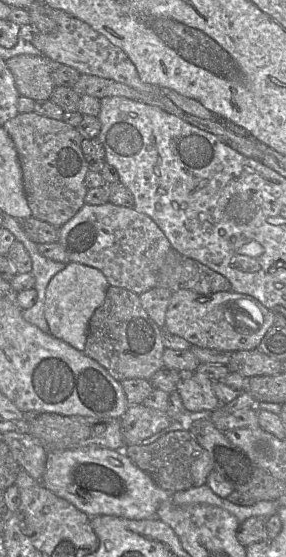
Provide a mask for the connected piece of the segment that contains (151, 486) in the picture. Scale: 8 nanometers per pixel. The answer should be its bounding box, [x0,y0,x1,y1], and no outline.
[40,447,176,520]

